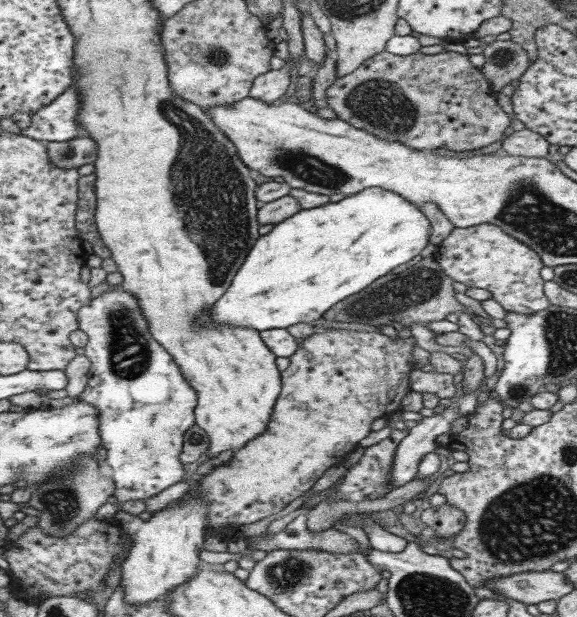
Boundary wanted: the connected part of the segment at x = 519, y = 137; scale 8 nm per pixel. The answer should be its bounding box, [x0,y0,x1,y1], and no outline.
[501,129,549,158]

